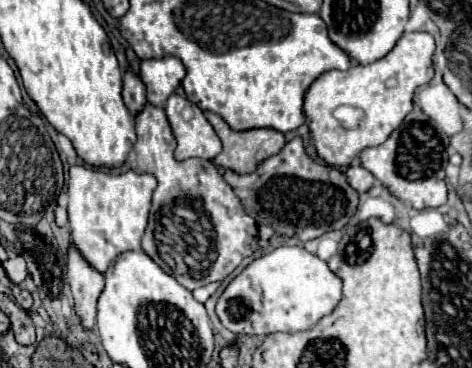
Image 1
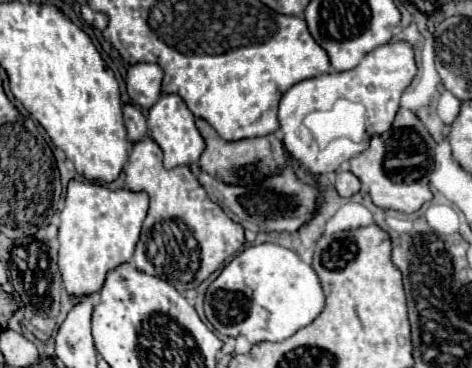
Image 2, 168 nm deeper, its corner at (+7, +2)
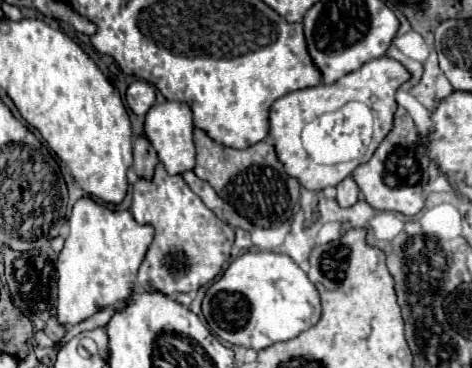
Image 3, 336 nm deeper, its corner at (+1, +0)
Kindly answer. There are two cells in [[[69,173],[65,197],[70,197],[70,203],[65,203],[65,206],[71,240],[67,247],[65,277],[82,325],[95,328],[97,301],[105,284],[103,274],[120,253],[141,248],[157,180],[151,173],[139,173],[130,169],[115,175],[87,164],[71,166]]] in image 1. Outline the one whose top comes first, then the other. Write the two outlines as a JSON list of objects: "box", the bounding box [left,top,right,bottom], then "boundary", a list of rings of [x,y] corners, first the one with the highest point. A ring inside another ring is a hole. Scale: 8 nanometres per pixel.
[{"box":[65,164,157,274],"boundary":[[[87,164],[71,166],[69,173],[70,180],[67,184],[68,189],[65,197],[70,197],[70,203],[65,203],[65,206],[68,211],[68,229],[71,231],[71,241],[76,244],[88,263],[104,274],[120,253],[141,248],[141,239],[148,224],[153,191],[157,186],[156,176],[151,173],[132,171],[132,169],[115,175],[98,168],[92,168]]]},{"box":[65,240,105,328],"boundary":[[[71,240],[67,252],[65,277],[74,296],[76,313],[84,327],[95,328],[97,301],[105,284],[103,274],[88,263]]]}]

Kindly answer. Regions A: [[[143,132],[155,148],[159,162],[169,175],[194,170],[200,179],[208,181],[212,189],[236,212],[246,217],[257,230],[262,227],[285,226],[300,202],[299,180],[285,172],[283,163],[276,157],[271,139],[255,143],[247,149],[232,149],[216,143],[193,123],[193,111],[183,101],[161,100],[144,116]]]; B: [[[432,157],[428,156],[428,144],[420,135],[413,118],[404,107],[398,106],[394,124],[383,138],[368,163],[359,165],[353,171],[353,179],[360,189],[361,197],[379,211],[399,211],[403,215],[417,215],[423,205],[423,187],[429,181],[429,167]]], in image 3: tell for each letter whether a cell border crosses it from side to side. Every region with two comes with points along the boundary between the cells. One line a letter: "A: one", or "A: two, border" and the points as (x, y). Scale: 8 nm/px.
A: two, border (196, 128), (192, 132), (195, 147), (194, 169)
B: one

